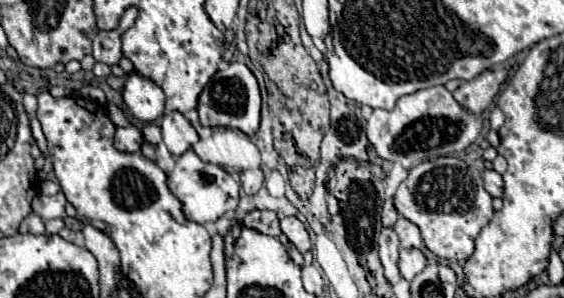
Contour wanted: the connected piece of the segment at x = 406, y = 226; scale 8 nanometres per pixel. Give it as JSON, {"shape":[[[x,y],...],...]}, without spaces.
{"shape":[[[399,217],[397,223],[393,225],[393,229],[399,235],[399,245],[401,247],[407,247],[407,249],[411,249],[411,247],[419,247],[421,249],[423,247],[421,235],[419,235],[419,227],[415,227],[411,221]]]}

